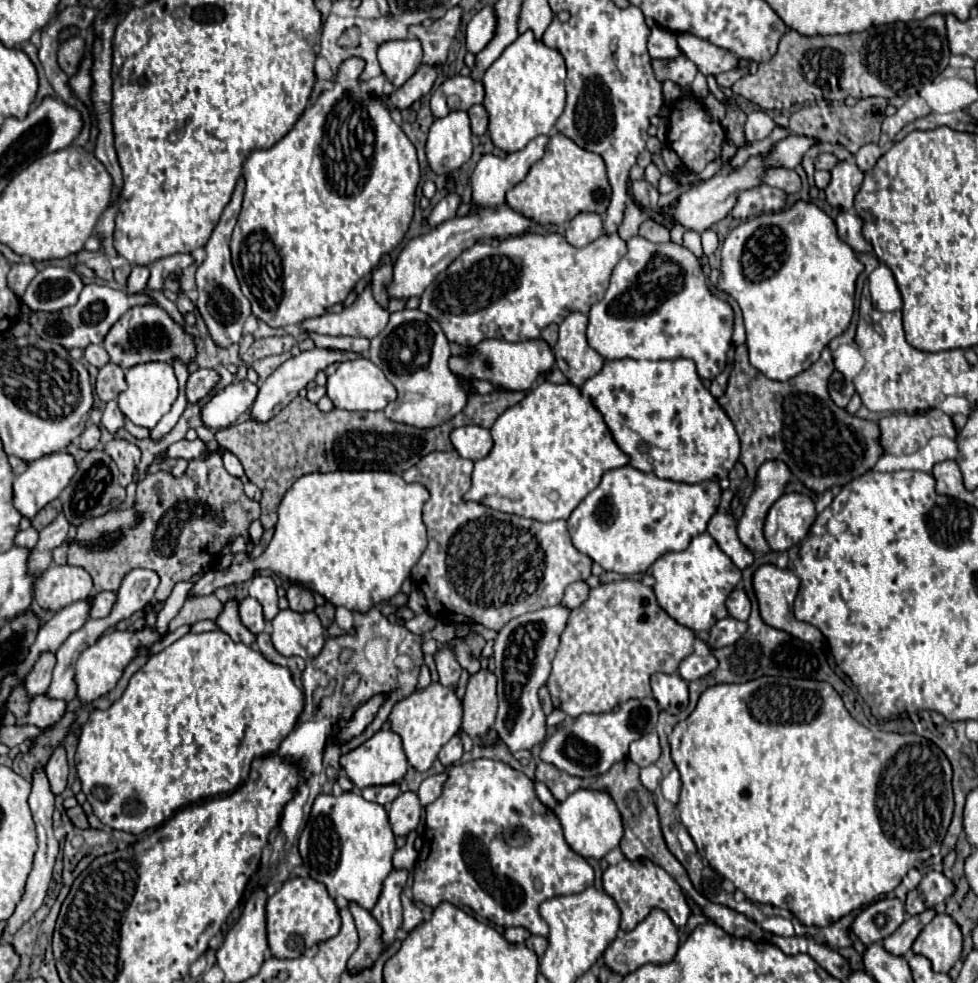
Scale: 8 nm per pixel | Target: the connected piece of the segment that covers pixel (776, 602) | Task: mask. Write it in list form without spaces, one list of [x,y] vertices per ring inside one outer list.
[[[763,565],[753,575],[753,587],[755,587],[755,595],[759,601],[759,611],[761,611],[763,621],[771,627],[777,627],[777,629],[801,639],[801,641],[811,643],[813,647],[821,647],[825,643],[825,637],[821,635],[821,631],[809,623],[797,621],[793,615],[793,603],[795,603],[795,597],[799,593],[799,585],[801,583],[791,569],[779,569],[775,565]]]

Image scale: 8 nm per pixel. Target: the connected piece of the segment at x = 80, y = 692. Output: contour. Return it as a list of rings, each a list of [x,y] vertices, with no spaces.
[[[145,627],[143,631],[137,633],[129,633],[129,631],[113,631],[107,635],[101,635],[97,639],[95,645],[91,645],[89,649],[85,649],[77,663],[75,663],[75,683],[77,683],[77,697],[81,701],[83,707],[91,709],[91,703],[103,695],[107,695],[119,681],[123,669],[127,667],[127,663],[137,655],[137,651],[141,649],[141,643],[145,643],[147,647],[151,647],[155,641],[159,639],[157,631],[151,631],[149,627]]]

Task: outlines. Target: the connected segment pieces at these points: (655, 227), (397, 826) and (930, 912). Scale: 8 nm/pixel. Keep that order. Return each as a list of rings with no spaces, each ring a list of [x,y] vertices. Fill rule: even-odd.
[[[643,221],[641,229],[639,229],[639,235],[653,241],[653,243],[667,243],[671,239],[669,229],[665,229],[663,225],[659,225],[655,221]]]
[[[401,793],[391,805],[389,805],[389,823],[395,837],[405,837],[411,831],[417,829],[421,819],[421,803],[417,799],[417,793]]]
[[[929,907],[927,911],[909,917],[893,935],[889,935],[889,939],[883,941],[883,947],[885,947],[889,953],[893,953],[893,955],[905,955],[905,953],[909,953],[913,941],[915,941],[917,935],[919,935],[919,931],[921,931],[935,915],[937,915],[937,909],[935,909],[935,907]]]

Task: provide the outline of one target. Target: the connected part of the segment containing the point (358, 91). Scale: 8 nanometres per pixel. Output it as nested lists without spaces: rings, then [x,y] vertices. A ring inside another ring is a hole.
[[[361,57],[345,59],[331,79],[333,89],[321,91],[321,95],[315,99],[315,103],[301,113],[301,117],[297,119],[293,129],[281,141],[277,141],[269,149],[253,151],[243,163],[245,195],[243,195],[243,209],[239,213],[237,227],[231,237],[231,259],[233,259],[233,269],[237,273],[237,279],[241,283],[241,291],[251,301],[253,315],[259,321],[267,323],[269,327],[287,327],[293,323],[301,323],[303,319],[309,319],[309,317],[319,317],[325,313],[327,307],[345,301],[345,297],[355,287],[355,283],[373,271],[373,267],[379,263],[381,255],[389,253],[391,249],[395,249],[401,243],[401,239],[413,219],[415,189],[419,185],[419,163],[417,163],[415,147],[411,145],[407,135],[401,131],[401,127],[393,121],[383,99],[375,97],[371,91],[361,87],[363,69],[365,69],[365,61]],[[277,265],[281,267],[283,279],[277,279]]]

